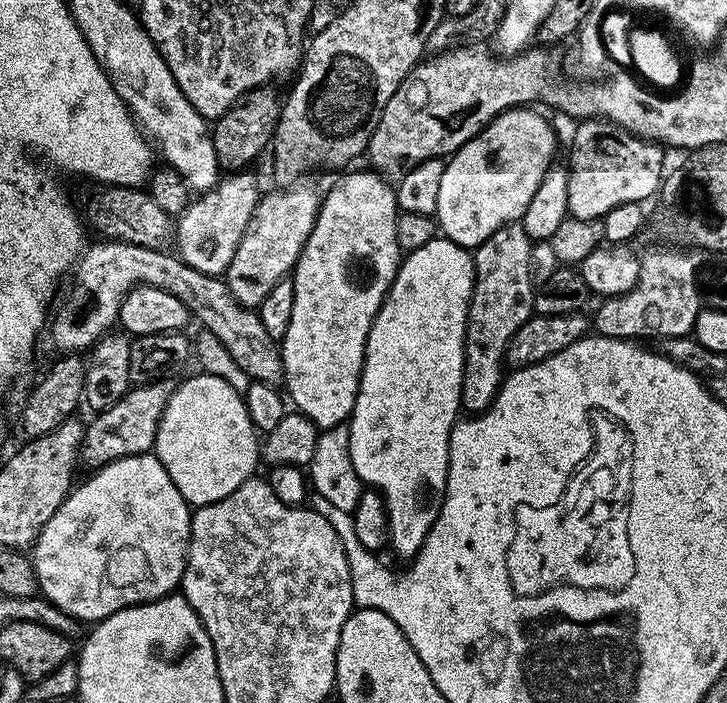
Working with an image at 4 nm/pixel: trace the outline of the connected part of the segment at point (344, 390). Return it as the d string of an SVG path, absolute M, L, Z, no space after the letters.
M375 170L367 171L352 172L349 176L342 177L329 190L328 196L326 192L320 205L320 213L316 215L316 224L312 228L310 238L304 243L300 261L298 261L294 269L294 279L296 281L296 289L294 290L294 314L290 314L290 330L286 330L280 349L280 353L284 359L283 387L286 389L287 399L291 403L292 400L296 403L293 404L295 411L301 412L306 418L310 418L310 422L321 430L343 425L351 417L356 395L360 393L360 372L364 369L364 355L366 354L366 346L368 345L368 335L372 329L374 318L379 314L381 306L386 303L388 293L392 291L392 284L396 280L396 275L402 263L402 253L398 246L398 238L396 237L398 209L396 206L395 187L385 177L381 176L379 172Z

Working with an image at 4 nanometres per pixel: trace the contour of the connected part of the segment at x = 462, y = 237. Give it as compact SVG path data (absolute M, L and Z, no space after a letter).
M485 129L481 130L472 140L467 140L457 152L452 153L450 159L445 163L442 186L438 190L438 210L434 217L439 231L447 239L469 250L475 250L479 244L486 242L486 238L490 238L490 234L494 234L502 226L523 221L526 210L534 198L534 190L538 190L534 188L534 182L528 182L528 184L522 182L520 186L518 178L512 178L514 180L512 188L498 188L498 190L492 188L492 176L488 180L488 136L482 134L486 134Z

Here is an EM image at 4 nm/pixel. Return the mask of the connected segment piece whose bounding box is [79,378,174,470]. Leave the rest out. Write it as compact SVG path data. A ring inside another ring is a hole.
M157 378L152 381L151 384L141 384L139 386L129 387L128 392L124 397L121 398L118 402L114 402L114 406L110 406L110 410L106 410L105 412L95 413L91 418L92 421L87 421L85 430L84 430L84 440L80 444L79 450L79 459L81 461L89 464L89 469L99 470L104 467L106 464L113 464L115 460L121 460L122 458L126 458L127 456L142 456L148 453L151 453L153 449L156 447L156 435L158 434L159 422L163 416L163 412L166 410L166 406L168 404L168 399L170 399L171 394L174 389L173 382L168 381L168 378Z

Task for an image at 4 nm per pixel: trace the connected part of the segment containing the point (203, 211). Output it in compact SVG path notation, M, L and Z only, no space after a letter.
M252 170L233 171L231 174L225 175L215 188L203 193L199 197L200 201L197 199L192 202L175 221L174 242L180 246L178 249L180 259L185 260L190 266L194 266L194 270L198 270L202 274L223 277L234 258L234 250L238 250L238 242L242 242L242 234L252 222L252 215L261 195L262 189L260 189L260 184L256 181Z

